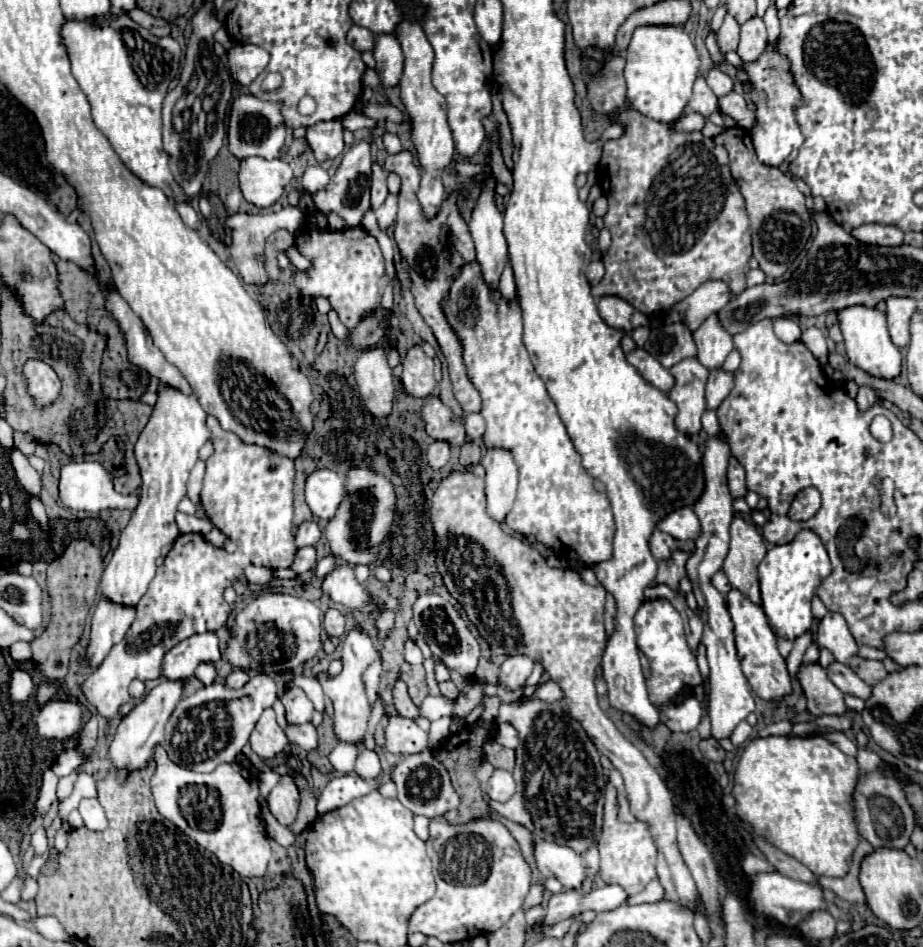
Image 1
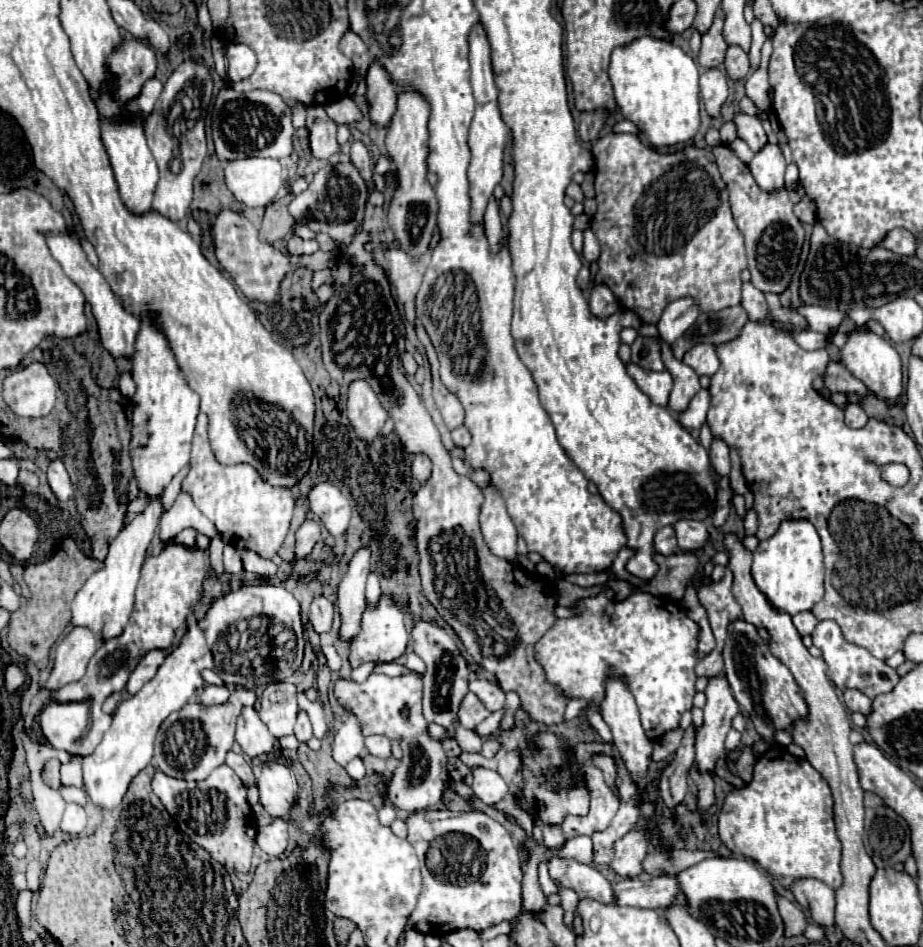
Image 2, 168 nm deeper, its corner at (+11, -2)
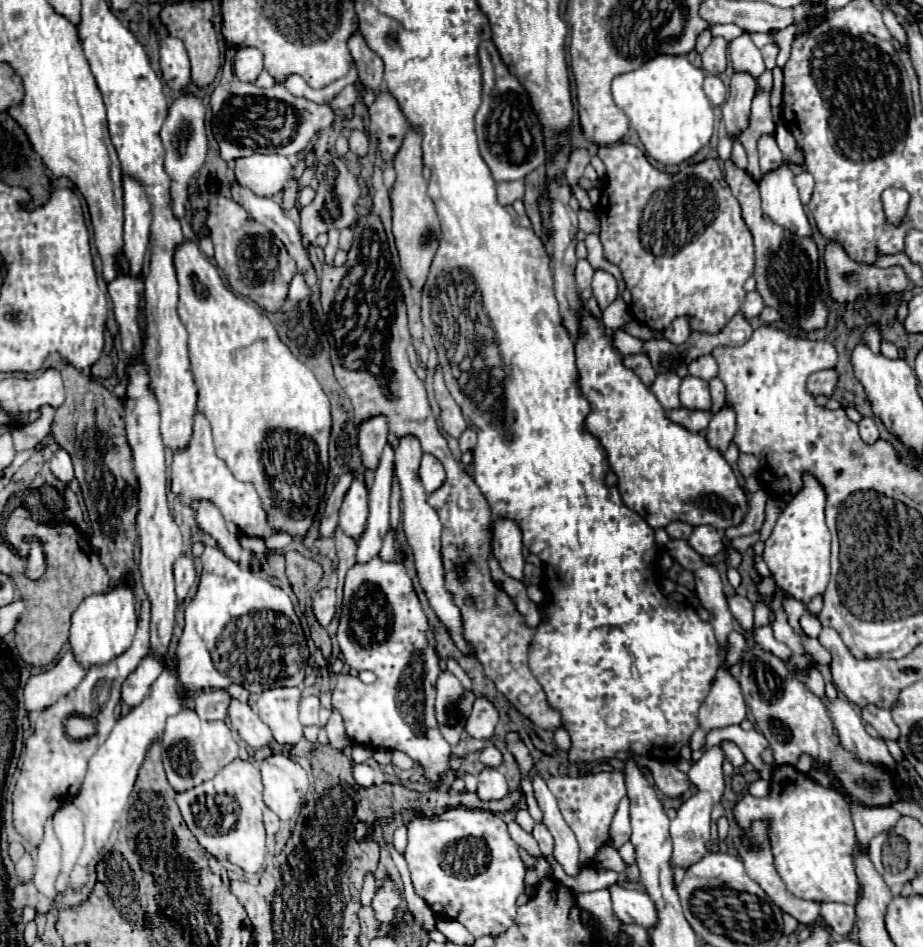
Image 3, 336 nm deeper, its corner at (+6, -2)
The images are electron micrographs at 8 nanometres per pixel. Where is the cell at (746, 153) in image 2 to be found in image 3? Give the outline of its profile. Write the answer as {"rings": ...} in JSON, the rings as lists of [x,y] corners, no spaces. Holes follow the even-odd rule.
{"rings":[[[736,142],[736,144],[732,146],[732,158],[730,158],[730,160],[734,162],[734,166],[738,166],[738,168],[746,170],[748,160],[746,160],[746,152],[744,152],[744,148],[742,148],[742,144],[740,144],[740,142]]]}

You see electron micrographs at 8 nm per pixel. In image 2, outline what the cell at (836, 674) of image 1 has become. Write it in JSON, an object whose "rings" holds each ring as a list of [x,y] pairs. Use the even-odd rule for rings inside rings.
{"rings":[[[843,690],[843,698],[851,712],[861,712],[861,714],[871,712],[871,698],[861,694],[859,690]]]}

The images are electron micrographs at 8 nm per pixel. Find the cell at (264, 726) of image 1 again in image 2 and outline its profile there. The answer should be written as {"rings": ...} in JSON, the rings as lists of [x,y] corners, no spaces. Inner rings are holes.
{"rings":[[[243,708],[239,720],[237,720],[237,742],[241,750],[255,758],[261,754],[267,754],[273,750],[275,738],[269,734],[269,728],[261,722],[255,708]]]}

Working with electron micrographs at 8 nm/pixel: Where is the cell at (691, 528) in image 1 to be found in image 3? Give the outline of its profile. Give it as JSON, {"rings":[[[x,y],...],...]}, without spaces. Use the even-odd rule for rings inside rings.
{"rings":[[[696,526],[692,536],[688,538],[688,542],[698,554],[702,554],[706,558],[712,558],[724,550],[722,536],[712,526]]]}

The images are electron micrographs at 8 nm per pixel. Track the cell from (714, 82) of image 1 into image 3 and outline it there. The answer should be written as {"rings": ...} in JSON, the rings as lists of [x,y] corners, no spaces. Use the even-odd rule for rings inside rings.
{"rings":[[[706,74],[706,80],[704,80],[704,92],[710,100],[712,106],[720,106],[724,100],[726,100],[726,86],[724,82],[714,76],[714,74]]]}

